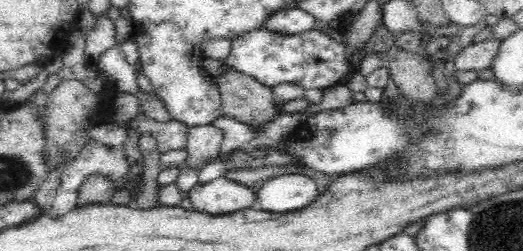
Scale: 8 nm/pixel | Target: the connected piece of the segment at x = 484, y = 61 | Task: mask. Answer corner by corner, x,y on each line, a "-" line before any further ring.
490,36
484,42
466,46
455,60
455,69
463,74
489,68
498,56
503,42
504,40
495,40

